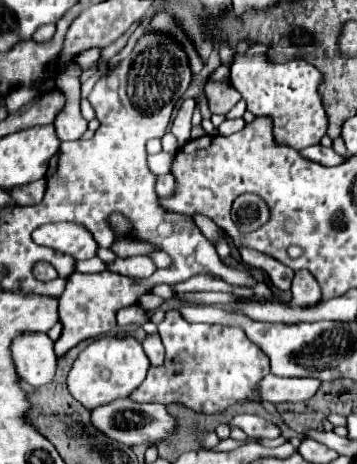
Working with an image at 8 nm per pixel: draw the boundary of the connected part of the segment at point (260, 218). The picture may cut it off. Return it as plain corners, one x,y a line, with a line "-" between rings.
254,193
238,195
238,199
232,205
232,219
240,227
240,231
252,231
254,225
264,225
270,219
270,209
262,197

